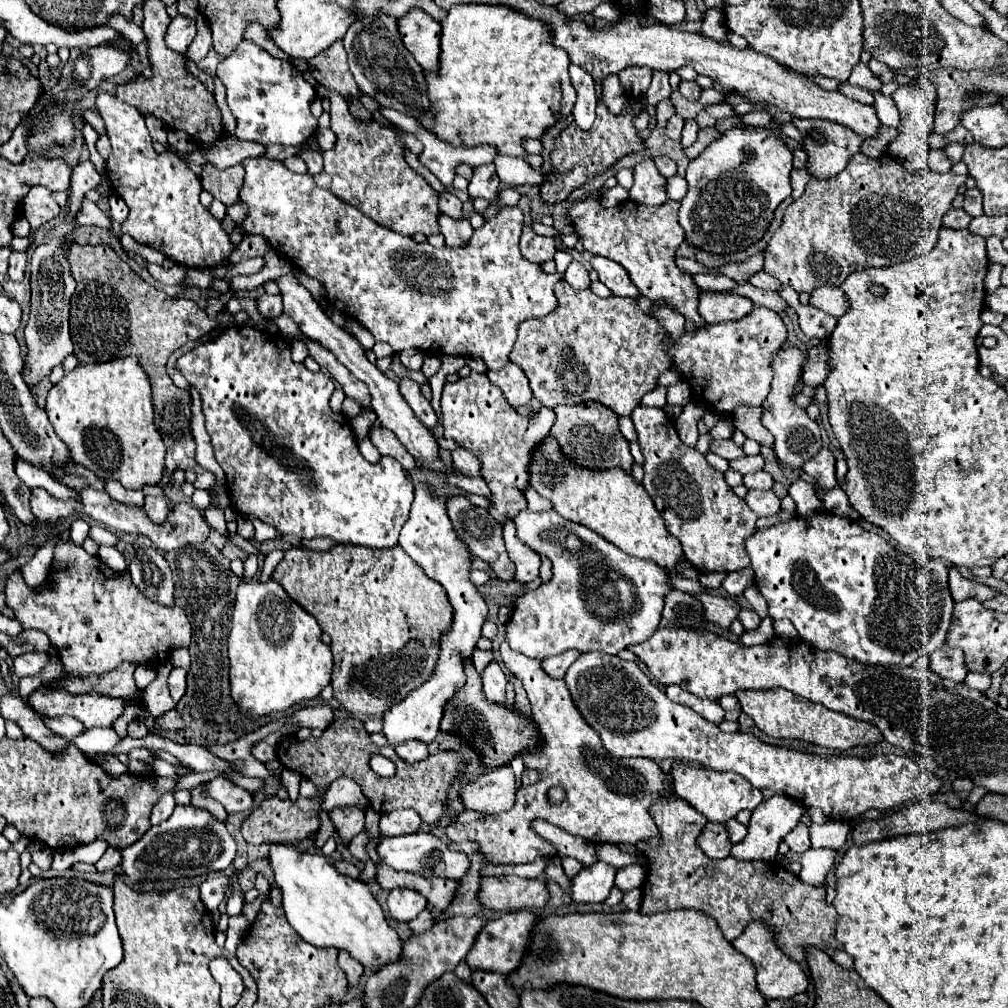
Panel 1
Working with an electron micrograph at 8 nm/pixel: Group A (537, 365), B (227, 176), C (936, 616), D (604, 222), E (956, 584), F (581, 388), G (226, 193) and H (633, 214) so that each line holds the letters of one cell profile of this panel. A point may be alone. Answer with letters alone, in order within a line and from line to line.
A F
B G
C
D H
E

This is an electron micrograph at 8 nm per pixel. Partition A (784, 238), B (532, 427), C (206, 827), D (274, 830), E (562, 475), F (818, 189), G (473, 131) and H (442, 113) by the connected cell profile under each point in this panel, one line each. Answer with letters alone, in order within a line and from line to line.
A F
B
C
D
E
G H

